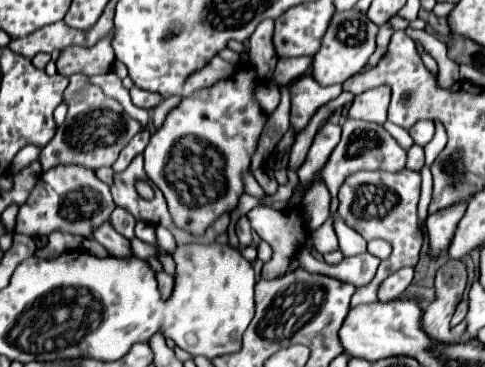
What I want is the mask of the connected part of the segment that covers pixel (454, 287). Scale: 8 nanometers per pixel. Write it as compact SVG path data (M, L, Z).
M447 260L435 278L435 298L423 314L423 330L437 342L455 342L449 330L449 320L461 302L467 286L467 268L461 260Z

